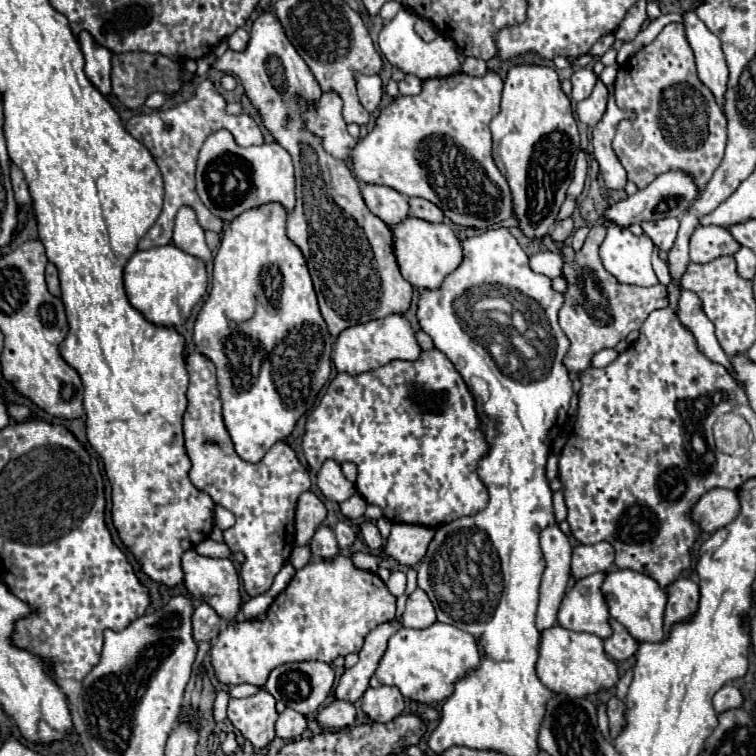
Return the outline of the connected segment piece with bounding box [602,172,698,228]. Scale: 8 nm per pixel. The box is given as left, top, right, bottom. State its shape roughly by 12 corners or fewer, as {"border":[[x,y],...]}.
{"border":[[666,172],[610,204],[602,218],[632,224],[680,218],[698,188]]}

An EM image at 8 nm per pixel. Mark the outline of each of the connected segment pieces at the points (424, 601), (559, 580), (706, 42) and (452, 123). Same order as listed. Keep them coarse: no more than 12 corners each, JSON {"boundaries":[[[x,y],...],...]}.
{"boundaries":[[[414,590],[402,626],[428,628],[436,622],[430,598]],[[540,532],[546,570],[540,586],[538,630],[556,624],[570,580],[568,536]],[[684,12],[686,38],[700,82],[724,108],[728,66],[720,40],[694,12]],[[502,78],[394,98],[354,176],[464,228],[512,218],[492,158]]]}

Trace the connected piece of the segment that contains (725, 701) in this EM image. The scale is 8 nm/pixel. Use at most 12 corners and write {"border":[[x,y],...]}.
{"border":[[730,684],[714,696],[718,714],[740,708],[742,694]]}

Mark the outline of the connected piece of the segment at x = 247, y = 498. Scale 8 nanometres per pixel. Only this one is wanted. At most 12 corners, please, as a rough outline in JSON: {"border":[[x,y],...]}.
{"border":[[186,358],[190,480],[236,514],[224,532],[250,596],[292,554],[310,474],[286,442],[240,460],[214,364]]}

